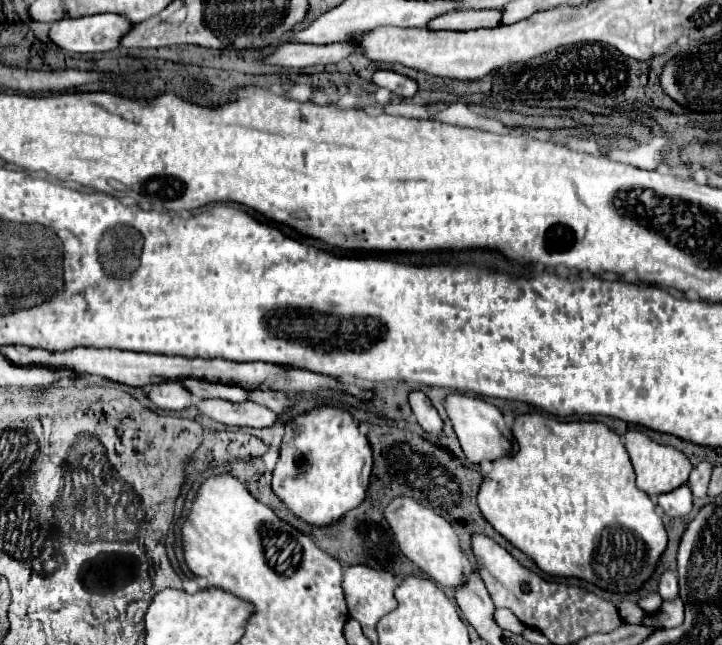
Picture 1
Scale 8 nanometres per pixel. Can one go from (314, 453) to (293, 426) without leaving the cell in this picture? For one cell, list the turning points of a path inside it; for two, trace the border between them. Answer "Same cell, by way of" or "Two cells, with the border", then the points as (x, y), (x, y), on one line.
Same cell, by way of (317, 448)

